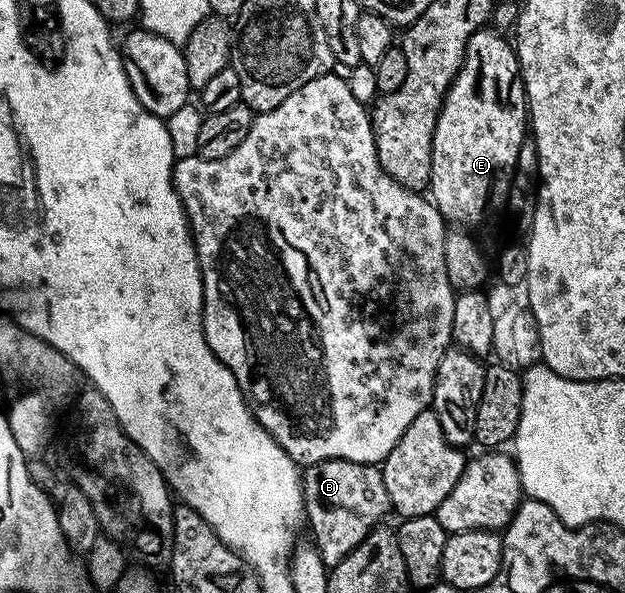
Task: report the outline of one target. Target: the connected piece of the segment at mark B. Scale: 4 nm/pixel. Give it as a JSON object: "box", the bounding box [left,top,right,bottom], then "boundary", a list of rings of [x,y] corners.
{"box":[302,459,388,567],"boundary":[[[344,459],[312,463],[302,472],[305,523],[311,526],[310,538],[326,567],[336,567],[380,522],[379,514],[388,510],[383,473],[378,466]]]}

